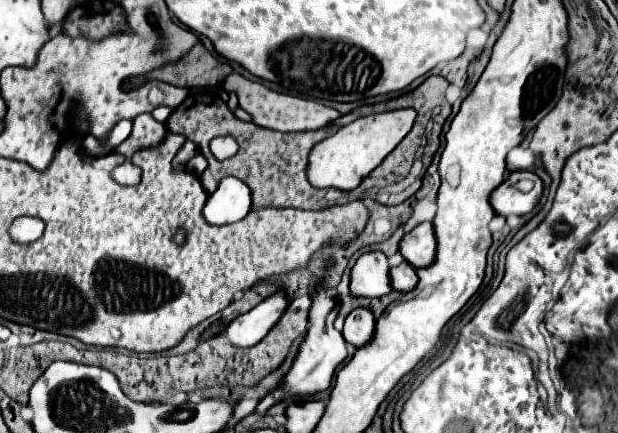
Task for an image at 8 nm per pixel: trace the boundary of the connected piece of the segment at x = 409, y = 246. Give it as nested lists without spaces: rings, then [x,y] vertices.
[[[423,222],[415,226],[409,234],[405,234],[405,238],[399,244],[399,250],[403,258],[415,268],[425,268],[433,264],[437,254],[437,238],[433,224]]]

